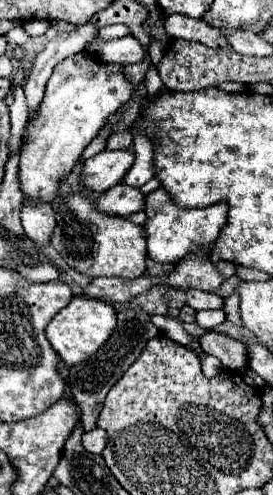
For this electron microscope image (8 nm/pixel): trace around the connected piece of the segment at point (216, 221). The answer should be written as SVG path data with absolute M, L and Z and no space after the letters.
M160 186L158 190L150 192L146 196L146 214L148 214L148 222L146 222L146 240L148 240L148 254L156 260L156 262L178 262L182 260L188 252L192 252L194 248L204 248L210 250L220 234L220 228L226 222L226 212L228 212L228 204L226 202L218 202L212 206L206 206L202 210L198 208L182 208L178 204L172 202L170 194Z

